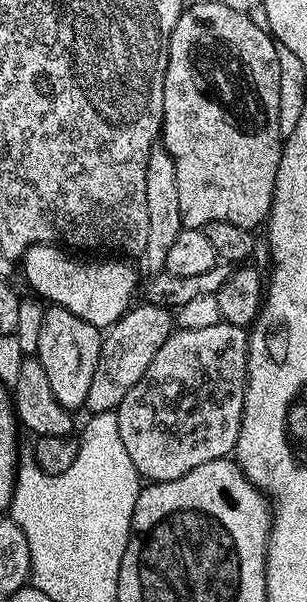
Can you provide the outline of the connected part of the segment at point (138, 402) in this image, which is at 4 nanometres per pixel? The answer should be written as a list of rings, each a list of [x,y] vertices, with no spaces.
[[[221,321],[212,324],[212,328],[175,329],[174,333],[168,336],[168,340],[164,340],[164,344],[160,344],[160,352],[156,352],[155,358],[152,359],[152,364],[148,364],[148,372],[144,372],[144,376],[140,376],[140,380],[136,380],[136,384],[132,384],[132,392],[128,392],[128,396],[124,396],[124,400],[118,405],[116,411],[118,423],[120,424],[120,440],[124,440],[124,449],[128,451],[128,456],[132,456],[132,464],[136,464],[139,475],[143,479],[150,482],[176,480],[180,476],[192,472],[192,468],[200,468],[200,464],[208,464],[208,460],[216,460],[217,458],[233,455],[234,446],[238,443],[238,437],[240,436],[240,424],[242,423],[242,413],[244,412],[247,379],[247,337],[247,331],[243,327],[233,326]]]

